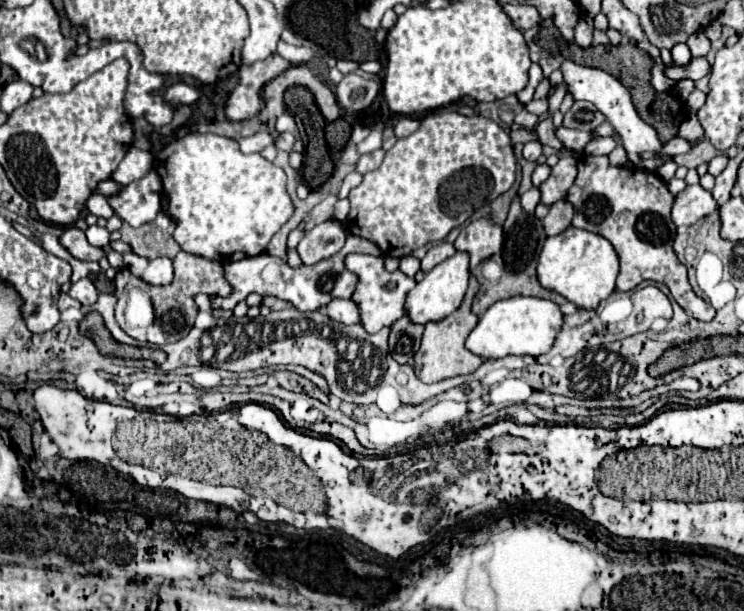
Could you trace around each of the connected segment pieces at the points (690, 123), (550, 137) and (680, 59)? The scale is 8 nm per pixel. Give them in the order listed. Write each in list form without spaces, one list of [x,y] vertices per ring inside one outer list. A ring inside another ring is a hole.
[[[692,113],[692,115],[680,125],[678,137],[686,139],[686,141],[690,141],[690,143],[696,143],[696,141],[700,141],[700,139],[704,137],[704,129],[702,129],[702,125],[700,125],[696,113]]]
[[[546,117],[546,119],[542,119],[542,121],[538,123],[538,127],[536,127],[536,133],[538,133],[538,139],[540,139],[540,143],[542,143],[542,145],[550,145],[550,147],[554,147],[556,151],[564,149],[564,145],[562,145],[562,143],[558,141],[558,137],[554,135],[552,117]]]
[[[680,43],[680,45],[676,45],[676,47],[672,47],[672,59],[680,65],[680,67],[688,67],[690,65],[690,59],[692,59],[692,53],[690,53],[690,49],[688,49],[688,45],[686,43]]]

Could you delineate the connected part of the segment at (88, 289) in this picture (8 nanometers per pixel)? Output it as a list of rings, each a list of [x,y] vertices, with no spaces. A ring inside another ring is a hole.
[[[86,277],[86,279],[80,279],[78,283],[72,285],[70,297],[78,299],[82,305],[94,305],[96,299],[98,299],[98,289],[96,289],[93,282]]]

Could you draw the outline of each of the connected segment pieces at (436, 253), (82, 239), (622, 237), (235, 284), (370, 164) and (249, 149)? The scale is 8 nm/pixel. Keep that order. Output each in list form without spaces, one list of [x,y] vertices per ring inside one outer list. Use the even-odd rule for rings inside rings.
[[[440,243],[440,245],[434,245],[432,249],[428,249],[428,253],[426,253],[426,257],[422,259],[422,271],[424,273],[428,273],[432,267],[436,267],[438,263],[442,263],[444,259],[448,259],[448,257],[452,257],[456,253],[456,249],[450,245],[450,243]]]
[[[66,227],[66,231],[60,237],[60,243],[76,257],[82,261],[99,261],[106,257],[106,253],[100,247],[92,247],[86,239],[86,233],[78,227]]]
[[[582,155],[578,159],[578,177],[574,181],[574,185],[568,191],[568,201],[574,205],[574,219],[572,219],[572,227],[580,227],[592,233],[598,233],[602,237],[606,237],[612,247],[616,249],[618,257],[620,257],[620,273],[616,279],[616,287],[620,291],[630,291],[634,287],[638,287],[642,281],[660,281],[664,283],[672,297],[676,299],[676,303],[694,319],[698,321],[712,321],[714,319],[714,307],[710,303],[706,303],[704,299],[696,297],[696,293],[692,291],[688,277],[686,277],[686,267],[678,261],[672,243],[676,237],[676,225],[672,221],[672,205],[674,205],[674,197],[670,195],[670,191],[666,189],[666,183],[652,171],[642,171],[642,169],[626,169],[626,167],[614,167],[606,155]]]
[[[350,235],[344,243],[344,247],[328,259],[322,259],[314,265],[300,265],[296,269],[292,269],[286,261],[282,261],[280,257],[272,257],[268,253],[256,255],[256,257],[246,257],[240,261],[232,261],[224,265],[224,279],[230,283],[232,293],[226,297],[220,295],[210,295],[210,305],[214,309],[222,309],[222,311],[232,311],[236,307],[236,303],[244,301],[250,293],[260,293],[260,295],[274,295],[278,299],[284,299],[288,303],[292,303],[298,311],[316,311],[324,305],[328,305],[332,299],[350,299],[352,291],[356,287],[356,275],[348,273],[344,267],[344,255],[348,253],[372,253],[372,255],[380,255],[380,249],[362,237],[354,237]]]
[[[378,149],[378,151],[374,151],[374,153],[368,153],[368,155],[362,155],[360,159],[358,159],[358,163],[356,163],[356,171],[358,173],[368,173],[368,171],[374,171],[380,163],[382,163],[382,159],[384,159],[384,149]]]
[[[256,133],[256,135],[250,135],[250,137],[244,137],[238,141],[240,145],[240,151],[242,153],[260,153],[264,147],[272,145],[272,135],[270,133]]]

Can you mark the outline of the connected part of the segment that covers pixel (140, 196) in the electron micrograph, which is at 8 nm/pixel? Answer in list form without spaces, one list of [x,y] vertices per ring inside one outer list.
[[[152,171],[144,179],[130,183],[126,187],[112,179],[104,179],[98,183],[94,193],[104,195],[114,213],[122,221],[126,221],[132,227],[140,227],[144,223],[150,223],[158,215],[160,191],[162,191],[160,177],[156,175],[156,171]]]

